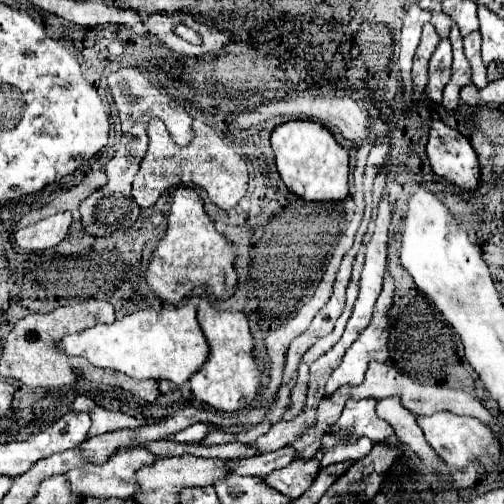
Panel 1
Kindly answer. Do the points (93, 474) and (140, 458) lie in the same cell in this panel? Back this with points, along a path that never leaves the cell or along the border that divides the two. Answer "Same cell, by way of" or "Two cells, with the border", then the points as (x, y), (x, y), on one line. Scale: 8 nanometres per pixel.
Same cell, by way of (106, 470)

